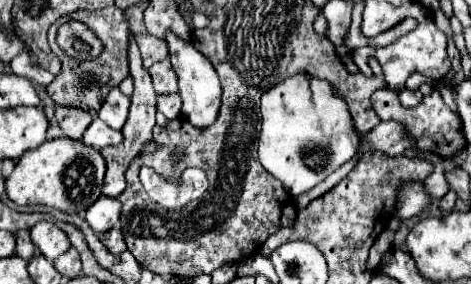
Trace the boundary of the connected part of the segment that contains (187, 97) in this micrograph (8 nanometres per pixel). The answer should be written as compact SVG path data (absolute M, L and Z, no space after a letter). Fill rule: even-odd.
M167 33L165 41L169 45L173 71L177 73L177 79L179 79L179 95L183 99L181 113L185 115L185 119L191 125L207 127L207 125L215 123L215 119L219 115L219 107L221 107L221 83L219 83L219 77L217 77L213 65L189 41L183 41L173 33Z

